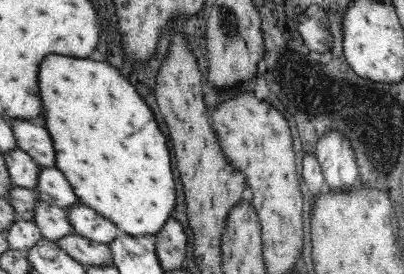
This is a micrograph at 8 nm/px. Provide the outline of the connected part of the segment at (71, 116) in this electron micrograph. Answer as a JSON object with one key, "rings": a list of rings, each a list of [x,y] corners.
{"rings":[[[47,56],[47,60],[43,60],[41,70],[39,70],[39,88],[41,88],[41,100],[43,100],[42,126],[49,131],[51,139],[53,139],[53,147],[55,147],[55,164],[56,168],[61,171],[71,187],[77,195],[80,202],[96,210],[103,218],[110,220],[116,227],[131,236],[155,236],[161,228],[165,226],[165,222],[169,220],[169,216],[175,212],[175,202],[177,202],[177,190],[175,189],[175,178],[173,178],[173,168],[171,168],[171,154],[169,146],[167,146],[167,138],[161,134],[159,124],[153,116],[153,112],[149,110],[149,106],[141,100],[141,96],[137,94],[135,86],[131,82],[127,82],[119,70],[115,70],[113,66],[105,64],[105,62],[95,62],[95,60],[77,60],[77,58],[69,58],[69,56]]]}

